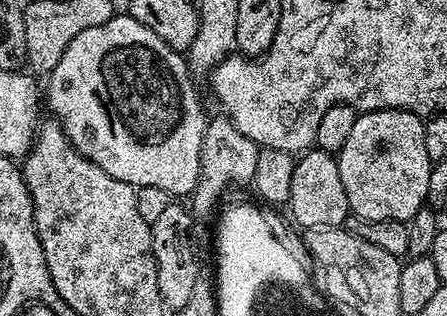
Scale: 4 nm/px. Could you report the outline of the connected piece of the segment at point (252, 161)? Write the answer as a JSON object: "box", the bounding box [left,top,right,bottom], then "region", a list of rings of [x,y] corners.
{"box":[190,114,260,225],"region":[[[223,114],[214,115],[209,119],[206,126],[206,134],[202,138],[202,158],[200,159],[200,173],[198,174],[198,182],[196,183],[196,189],[190,193],[190,211],[192,213],[193,221],[197,225],[213,223],[214,217],[218,212],[218,205],[220,199],[224,196],[224,191],[227,190],[231,184],[245,184],[245,186],[251,185],[254,178],[254,169],[258,166],[258,154],[260,148],[250,138],[246,138],[242,134],[242,130],[238,130],[238,126],[234,126],[234,122],[228,119]]]}

